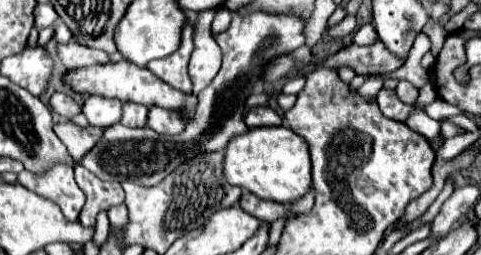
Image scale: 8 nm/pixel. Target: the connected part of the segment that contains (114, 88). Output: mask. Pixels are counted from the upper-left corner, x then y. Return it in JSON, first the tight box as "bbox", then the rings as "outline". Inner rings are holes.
{"bbox":[63,62,195,118],"outline":[[[109,62],[109,64],[93,64],[89,68],[73,68],[63,76],[63,84],[69,92],[81,94],[81,96],[105,96],[105,98],[119,98],[119,100],[131,100],[139,104],[155,104],[169,110],[185,110],[191,118],[195,112],[195,96],[183,96],[183,92],[163,84],[159,78],[155,78],[147,68],[135,66],[131,62]]]}

